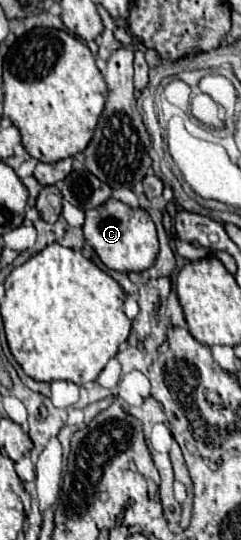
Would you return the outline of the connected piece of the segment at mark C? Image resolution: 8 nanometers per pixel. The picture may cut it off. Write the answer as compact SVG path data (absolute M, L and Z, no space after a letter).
M108 199L104 205L86 211L86 221L82 225L86 243L98 253L100 261L114 271L130 273L148 269L159 253L159 241L154 221L144 209L134 209L118 199Z

